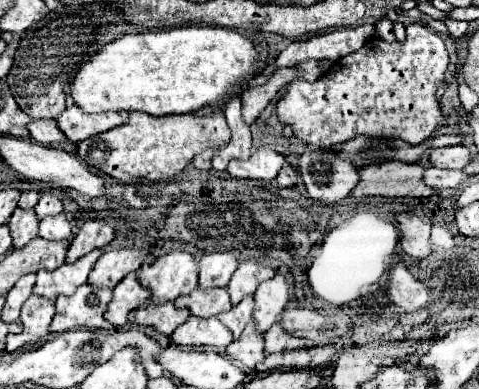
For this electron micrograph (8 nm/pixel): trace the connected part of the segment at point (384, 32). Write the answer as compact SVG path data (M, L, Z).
M386 16L383 17L375 24L374 35L387 42L393 42L396 39L393 29L393 22L390 21Z

